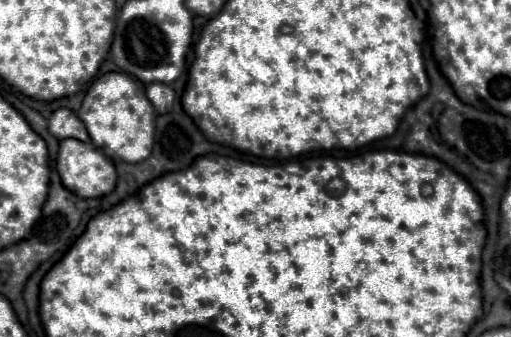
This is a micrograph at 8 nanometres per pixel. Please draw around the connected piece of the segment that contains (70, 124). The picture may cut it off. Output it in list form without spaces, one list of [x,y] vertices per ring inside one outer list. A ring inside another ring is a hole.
[[[56,109],[48,121],[48,131],[56,137],[56,139],[80,139],[80,141],[90,141],[88,131],[84,127],[84,123],[70,111],[70,109]]]

